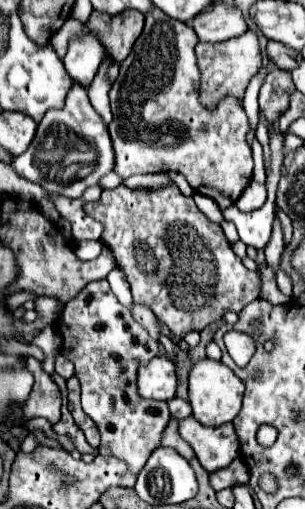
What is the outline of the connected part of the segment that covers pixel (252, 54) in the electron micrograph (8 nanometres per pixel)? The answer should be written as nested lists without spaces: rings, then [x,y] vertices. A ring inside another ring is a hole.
[[[247,30],[243,36],[231,38],[225,42],[215,42],[215,44],[199,42],[195,46],[195,54],[197,54],[197,66],[201,70],[199,100],[209,110],[213,110],[219,104],[219,100],[225,96],[235,96],[237,100],[243,100],[249,80],[259,72],[263,64],[259,40],[253,30]]]

